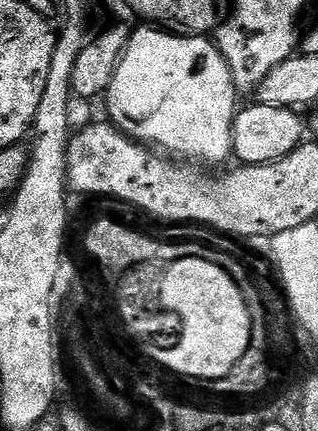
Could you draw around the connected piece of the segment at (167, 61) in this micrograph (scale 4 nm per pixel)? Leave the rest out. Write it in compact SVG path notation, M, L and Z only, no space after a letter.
M162 28L146 29L150 30L133 31L125 54L115 68L109 89L104 94L104 103L110 109L109 121L134 141L151 148L161 148L170 156L187 154L190 157L187 159L198 164L222 162L226 157L229 159L232 154L236 91L232 72L217 45L206 36L183 36Z

